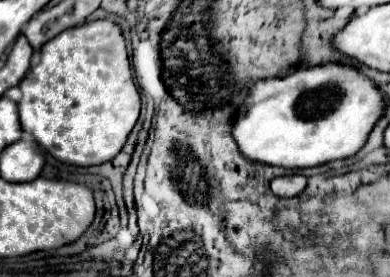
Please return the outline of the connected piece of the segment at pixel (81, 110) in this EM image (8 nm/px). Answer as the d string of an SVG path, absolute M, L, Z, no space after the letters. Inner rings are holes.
M92 20L92 22L86 22L82 26L74 26L74 28L68 28L64 30L62 34L58 34L56 38L52 38L50 42L46 42L42 46L42 60L40 64L32 65L28 74L24 76L24 80L20 82L20 90L22 90L22 100L18 104L18 112L20 112L20 124L22 124L22 130L32 134L34 140L46 150L50 152L56 160L64 162L64 164L72 164L72 166L94 166L94 164L104 164L104 162L110 162L126 144L132 128L136 126L138 122L138 116L140 116L140 94L138 94L138 88L134 86L134 80L132 80L132 70L130 70L130 60L128 60L128 50L126 50L126 40L124 40L124 34L122 34L122 28L112 22L112 20Z

